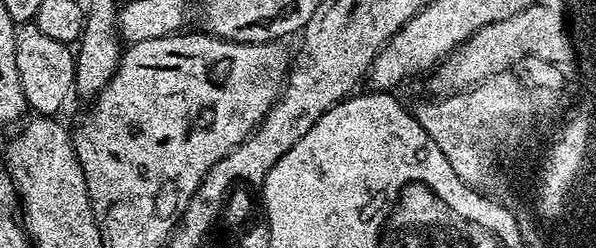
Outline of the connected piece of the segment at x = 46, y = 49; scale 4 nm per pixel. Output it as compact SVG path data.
M28 21L16 28L16 60L22 93L29 108L40 117L52 117L60 113L56 111L63 109L68 98L73 98L76 86L76 56L73 48L62 41L54 41L54 37L46 37L46 33L42 33L35 22Z

